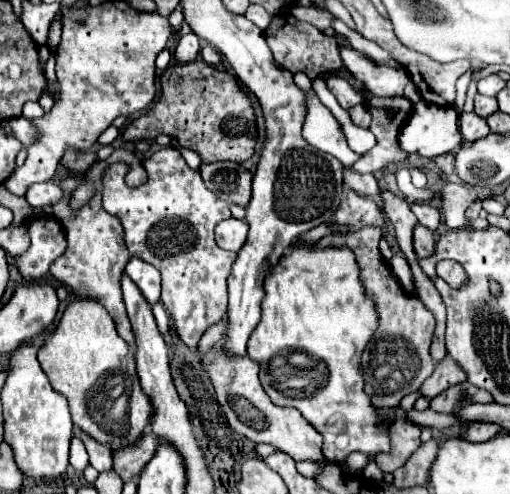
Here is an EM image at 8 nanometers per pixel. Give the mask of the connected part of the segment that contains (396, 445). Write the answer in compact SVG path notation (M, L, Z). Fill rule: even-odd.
M401 418L401 420L395 420L391 424L391 454L379 454L375 458L377 466L383 470L383 472L395 472L397 468L401 468L407 458L421 446L421 426L407 420L407 418Z

